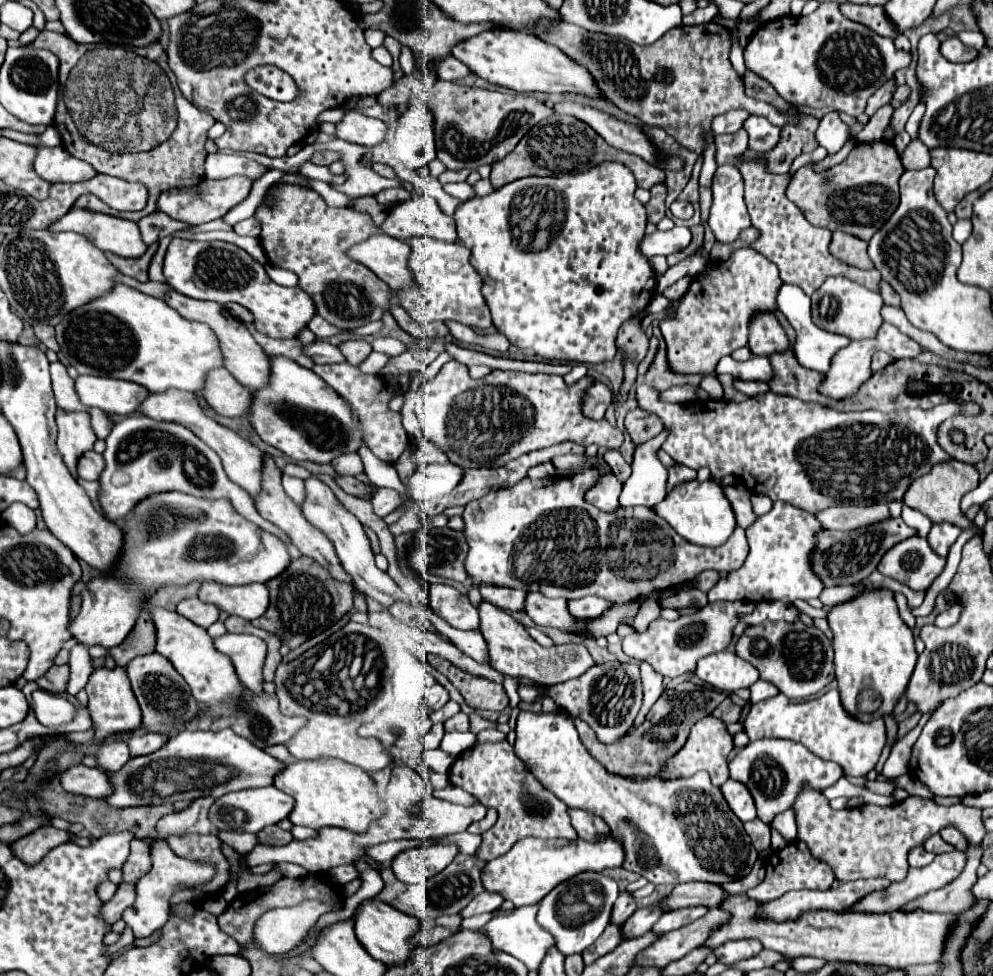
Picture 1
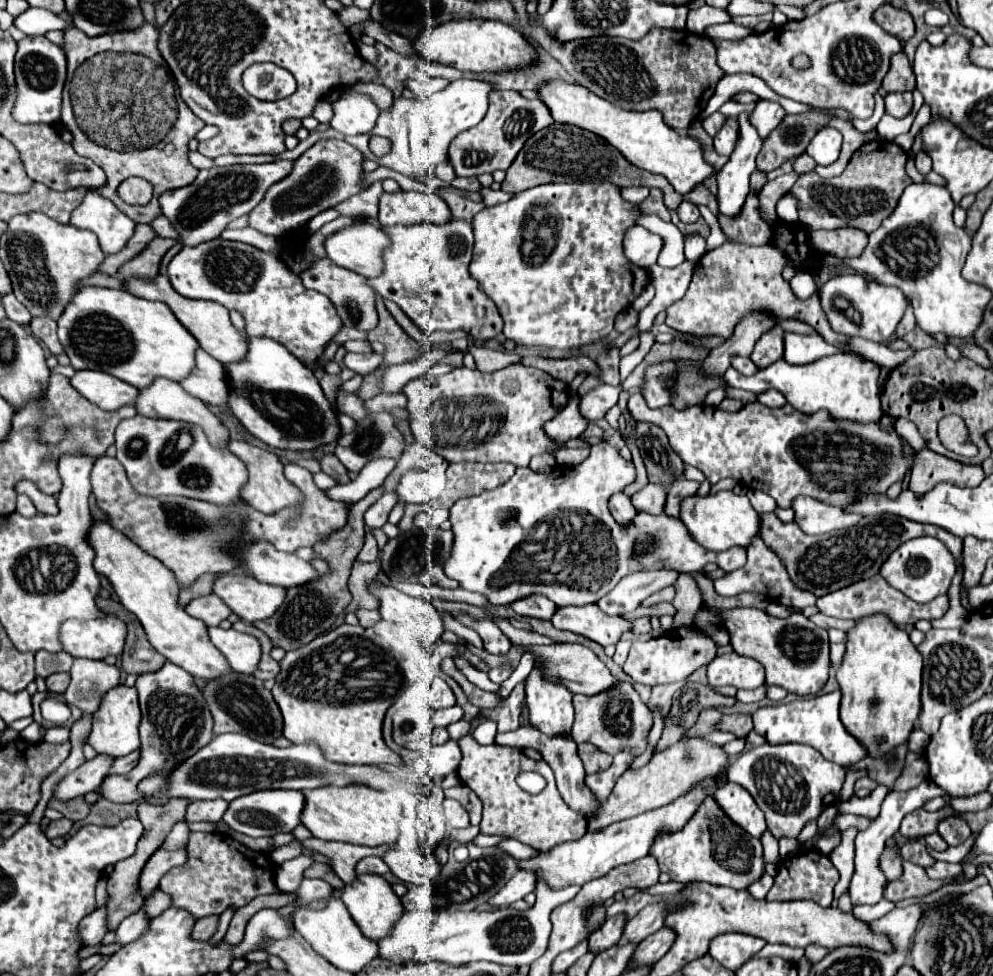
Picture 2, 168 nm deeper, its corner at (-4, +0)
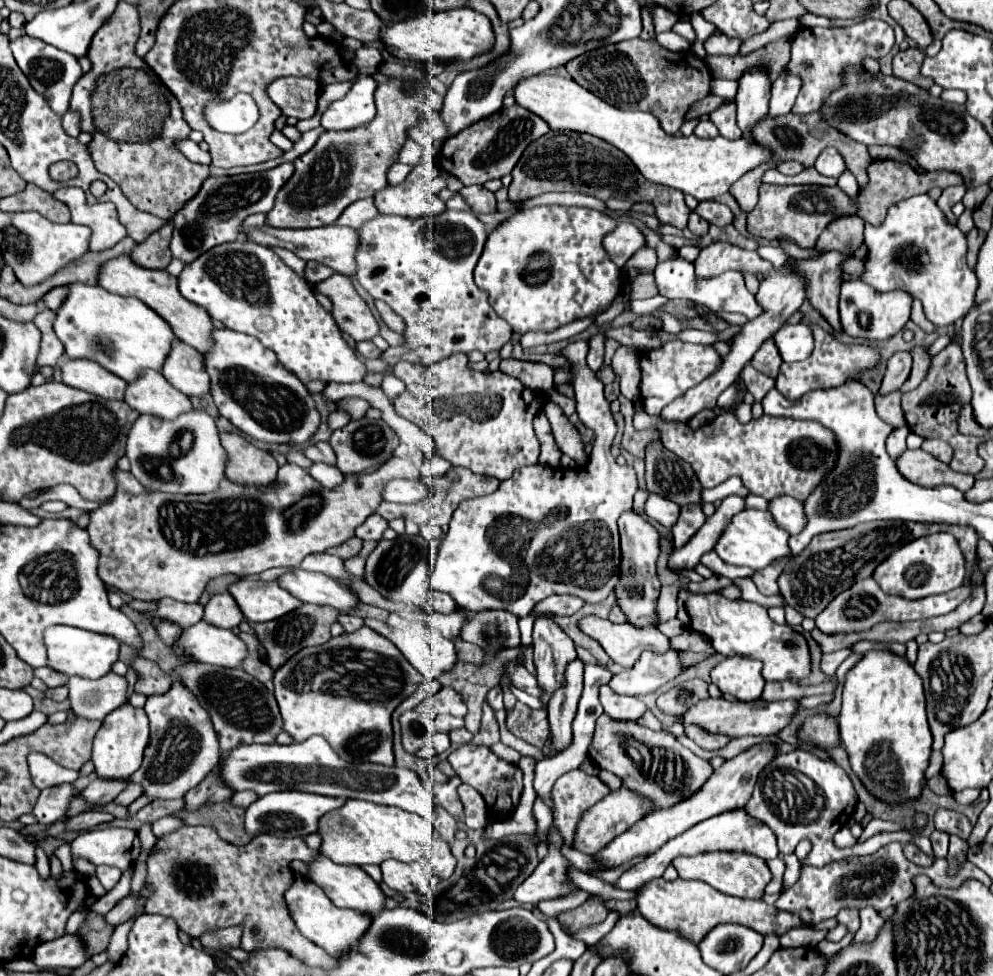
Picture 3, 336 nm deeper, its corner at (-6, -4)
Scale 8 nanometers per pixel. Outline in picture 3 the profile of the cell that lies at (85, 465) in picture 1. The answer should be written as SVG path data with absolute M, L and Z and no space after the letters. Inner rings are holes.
M391 458L373 474L347 476L341 486L327 490L301 466L285 464L281 466L281 482L275 482L271 490L245 488L223 480L221 488L213 494L185 496L147 492L147 488L143 488L131 472L115 468L113 476L117 482L117 490L109 502L89 512L87 532L91 536L91 544L101 554L99 578L103 582L121 588L135 600L149 602L169 596L179 602L197 602L211 578L217 578L221 574L235 574L243 578L259 574L273 566L295 568L305 556L313 552L325 552L331 546L347 542L355 536L355 528L363 524L369 514L375 512L375 506L379 506L379 502L383 502L383 482L395 476L415 478L419 474L421 470L415 468L409 460Z

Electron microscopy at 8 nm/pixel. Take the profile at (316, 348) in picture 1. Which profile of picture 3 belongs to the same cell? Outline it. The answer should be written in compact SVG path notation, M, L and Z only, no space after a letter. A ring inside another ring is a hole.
M445 210L431 218L383 216L365 222L359 230L357 282L377 300L385 300L407 324L405 346L387 348L381 360L389 366L399 360L433 366L453 352L501 350L511 338L511 326L495 314L487 294L475 286L473 268L487 240L485 226L473 212Z

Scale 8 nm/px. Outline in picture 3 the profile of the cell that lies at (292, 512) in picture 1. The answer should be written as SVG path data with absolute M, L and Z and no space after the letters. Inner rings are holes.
M221 432L221 444L229 454L227 460L227 478L239 486L273 486L277 480L277 462L275 458L249 444L239 434Z

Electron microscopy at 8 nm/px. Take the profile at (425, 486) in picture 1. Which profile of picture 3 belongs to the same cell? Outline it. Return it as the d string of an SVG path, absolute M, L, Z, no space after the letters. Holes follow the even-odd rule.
M421 476L413 478L413 480L395 478L395 480L387 482L387 486L383 490L383 500L395 502L395 504L417 504L417 502L425 500L429 494L431 494L431 490Z

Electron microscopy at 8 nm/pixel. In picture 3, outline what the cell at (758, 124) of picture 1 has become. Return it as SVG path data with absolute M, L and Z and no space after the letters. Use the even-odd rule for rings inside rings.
M781 72L781 76L773 82L773 88L771 88L771 100L769 100L771 118L791 112L795 98L799 94L799 86L801 86L801 80L797 76Z

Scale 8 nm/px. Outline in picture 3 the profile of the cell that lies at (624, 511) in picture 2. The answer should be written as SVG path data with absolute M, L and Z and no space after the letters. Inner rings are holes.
M633 510L623 512L619 518L619 534L621 534L621 578L615 588L617 602L631 624L635 626L649 626L655 622L655 602L659 596L659 580L655 574L655 560L659 556L659 534L657 530Z

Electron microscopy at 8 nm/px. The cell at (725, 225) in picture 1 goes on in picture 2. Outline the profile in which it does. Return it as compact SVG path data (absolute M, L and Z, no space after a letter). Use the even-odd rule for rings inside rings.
M741 112L737 116L739 122L739 138L735 144L729 162L717 174L719 182L719 212L725 216L739 214L747 194L749 194L749 176L755 170L755 158L761 150L761 136L755 126L749 122L749 112Z

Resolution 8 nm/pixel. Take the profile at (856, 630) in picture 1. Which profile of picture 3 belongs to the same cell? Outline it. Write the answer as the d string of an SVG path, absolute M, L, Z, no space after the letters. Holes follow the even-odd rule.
M889 648L869 650L847 672L839 732L851 768L873 796L897 804L921 794L933 736L925 714L923 680L905 656Z

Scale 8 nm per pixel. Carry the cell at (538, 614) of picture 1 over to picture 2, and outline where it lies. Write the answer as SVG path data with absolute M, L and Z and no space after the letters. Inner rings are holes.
M597 604L565 606L553 616L553 626L581 634L601 646L617 644L625 632L631 632L631 622L619 616L605 614Z

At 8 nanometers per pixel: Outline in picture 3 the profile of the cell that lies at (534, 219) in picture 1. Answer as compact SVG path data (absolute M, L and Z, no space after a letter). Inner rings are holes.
M535 206L521 210L501 224L497 224L487 236L487 246L475 266L475 284L489 294L493 310L513 328L517 334L527 332L553 332L573 320L597 316L605 312L627 284L621 268L617 268L607 250L603 250L603 238L615 230L617 220L579 206Z

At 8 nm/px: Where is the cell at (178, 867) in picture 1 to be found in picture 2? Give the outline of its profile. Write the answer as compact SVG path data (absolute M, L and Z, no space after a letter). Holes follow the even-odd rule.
M141 910L135 912L135 914L131 914L129 918L125 918L125 920L119 924L119 928L115 930L115 942L121 944L121 946L125 946L125 944L137 940L137 938L145 932L147 920L149 920L147 914L141 912Z

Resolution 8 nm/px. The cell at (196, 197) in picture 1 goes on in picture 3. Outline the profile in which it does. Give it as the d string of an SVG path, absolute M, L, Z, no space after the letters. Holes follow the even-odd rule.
M281 164L273 170L257 174L239 174L239 176L209 176L199 194L187 200L171 218L175 230L171 240L171 252L183 262L193 262L199 254L211 250L217 244L233 242L239 234L243 220L257 212L269 212L273 208L279 188L291 178L293 164Z

